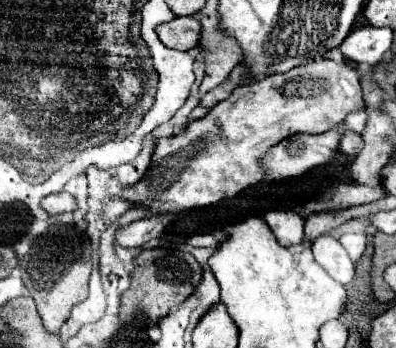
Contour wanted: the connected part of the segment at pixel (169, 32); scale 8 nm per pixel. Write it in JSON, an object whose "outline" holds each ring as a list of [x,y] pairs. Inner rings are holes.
{"outline":[[[175,17],[169,23],[157,25],[157,35],[169,49],[189,51],[199,41],[199,21],[195,17]]]}

